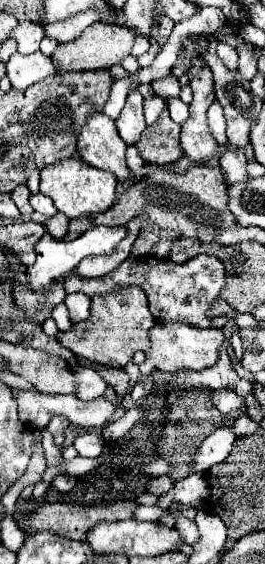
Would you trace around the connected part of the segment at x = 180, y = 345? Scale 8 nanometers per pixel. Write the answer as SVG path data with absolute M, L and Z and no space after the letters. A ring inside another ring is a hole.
M155 323L149 331L149 349L145 351L145 361L141 363L141 375L147 379L155 371L175 373L179 369L207 369L213 367L219 359L219 348L224 340L222 329L195 329L185 323Z

